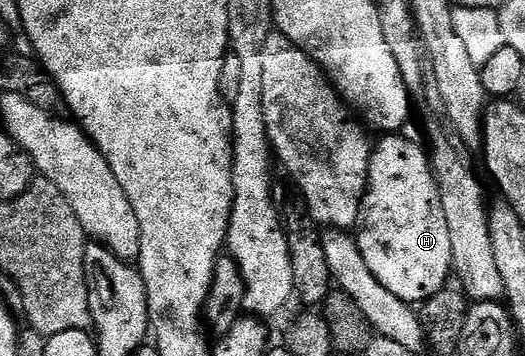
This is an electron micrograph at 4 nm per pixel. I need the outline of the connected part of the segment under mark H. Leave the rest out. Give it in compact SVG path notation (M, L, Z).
M395 132L380 138L383 139L376 141L371 151L367 191L363 194L363 206L359 210L359 251L365 264L369 264L369 272L373 272L379 283L393 292L393 296L408 304L422 304L440 288L448 285L453 274L445 208L441 208L439 186L435 182L435 172L431 168L428 151L424 147L422 150L418 141L411 141Z

